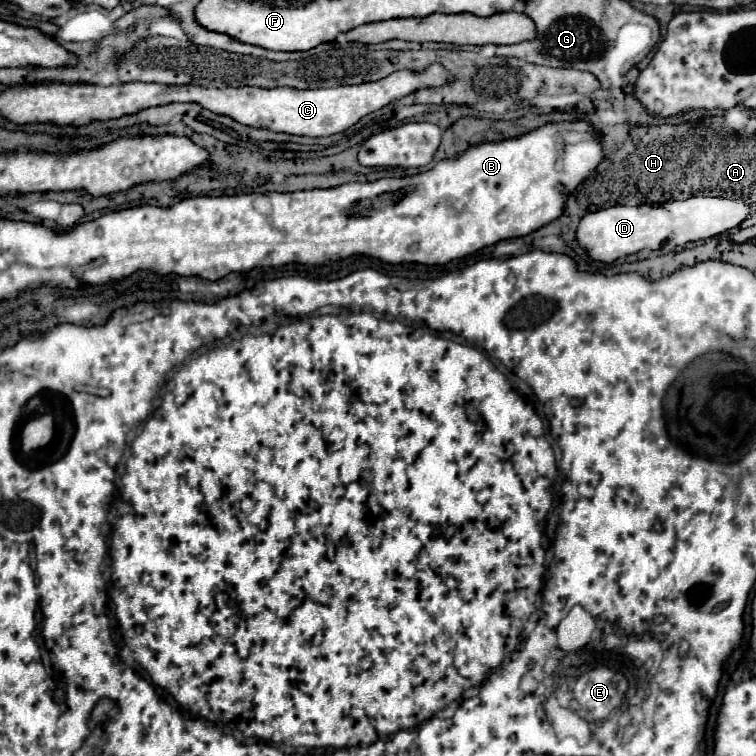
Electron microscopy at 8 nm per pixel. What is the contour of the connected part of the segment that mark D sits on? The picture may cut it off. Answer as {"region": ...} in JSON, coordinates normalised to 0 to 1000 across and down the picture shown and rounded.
{"region":[[[917,259],[909,265],[880,267],[874,272],[861,272],[861,270],[808,272],[782,280],[779,286],[771,286],[761,307],[761,317],[782,344],[808,349],[816,341],[843,336],[853,328],[869,331],[880,320],[890,325],[906,325],[911,320],[943,315],[959,304],[978,299],[988,286],[991,286],[991,272],[980,270],[980,265],[938,262],[938,259]]]}

